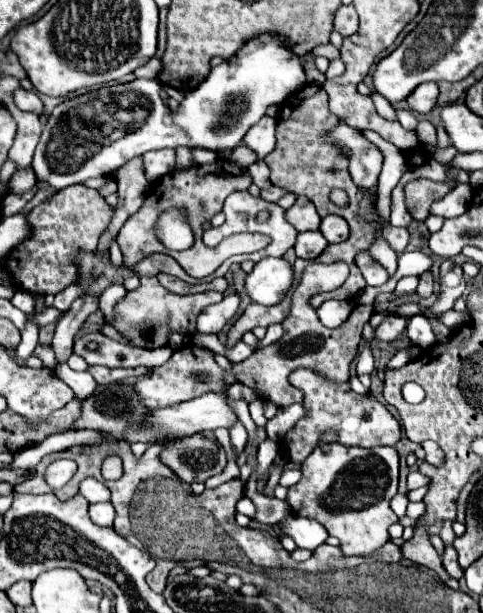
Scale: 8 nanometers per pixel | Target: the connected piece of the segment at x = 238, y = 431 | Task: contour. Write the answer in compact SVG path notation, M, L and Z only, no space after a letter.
M238 422L238 426L232 426L230 438L232 438L232 452L238 458L242 454L242 450L244 450L244 446L246 446L246 440L248 440L248 434L246 434L246 430L244 430L244 426L240 422Z

